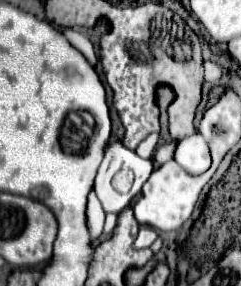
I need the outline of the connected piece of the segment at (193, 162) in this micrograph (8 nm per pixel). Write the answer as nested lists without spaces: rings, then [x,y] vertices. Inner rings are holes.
[[[192,134],[176,144],[174,160],[188,174],[202,174],[210,168],[210,150],[200,134]]]

